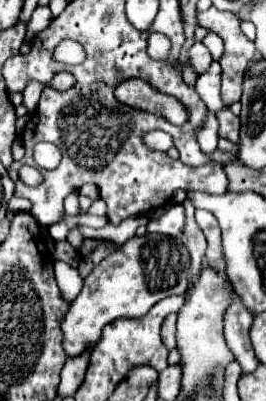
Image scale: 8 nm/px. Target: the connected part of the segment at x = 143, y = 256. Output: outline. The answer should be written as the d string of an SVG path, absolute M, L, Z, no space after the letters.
M146 233L128 239L112 255L102 259L84 279L80 295L62 321L64 349L68 357L80 355L86 347L94 347L100 339L102 327L120 317L142 317L152 305L170 295L184 295L188 289L190 253L178 237Z

